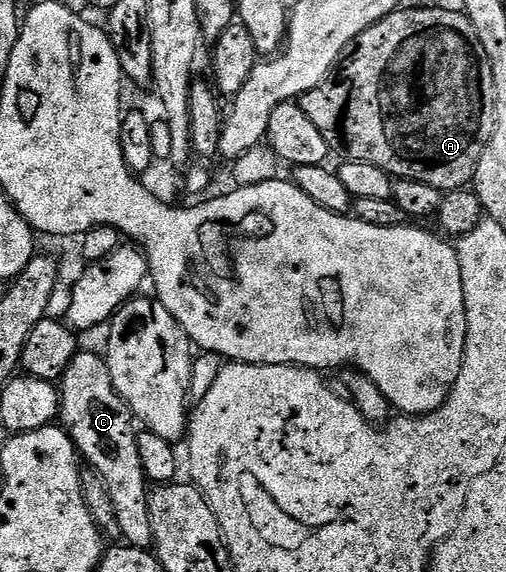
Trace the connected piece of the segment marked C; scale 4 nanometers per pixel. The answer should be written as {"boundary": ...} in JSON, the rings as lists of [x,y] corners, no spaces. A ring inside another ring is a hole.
{"boundary":[[[78,351],[77,356],[67,366],[59,381],[59,424],[68,432],[77,447],[80,459],[85,460],[90,469],[103,478],[111,502],[115,502],[115,514],[119,518],[120,539],[134,548],[149,548],[153,543],[151,517],[148,514],[148,498],[151,491],[145,479],[143,462],[139,462],[139,446],[135,420],[129,407],[121,401],[121,396],[111,382],[104,359],[96,352]]]}

